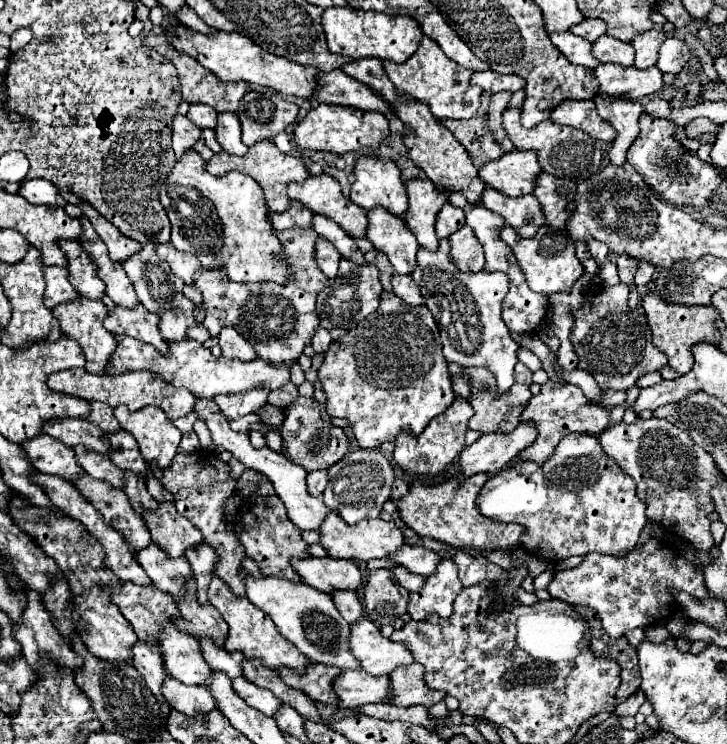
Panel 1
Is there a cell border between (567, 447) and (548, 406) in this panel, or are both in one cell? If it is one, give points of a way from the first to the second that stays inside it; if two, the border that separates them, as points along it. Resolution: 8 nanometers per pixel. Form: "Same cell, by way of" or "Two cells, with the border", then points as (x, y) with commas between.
Two cells, with the border (505, 469), (510, 469), (512, 466), (523, 461), (533, 461), (537, 465), (544, 464), (554, 454), (558, 442), (568, 434), (584, 433), (597, 435)

